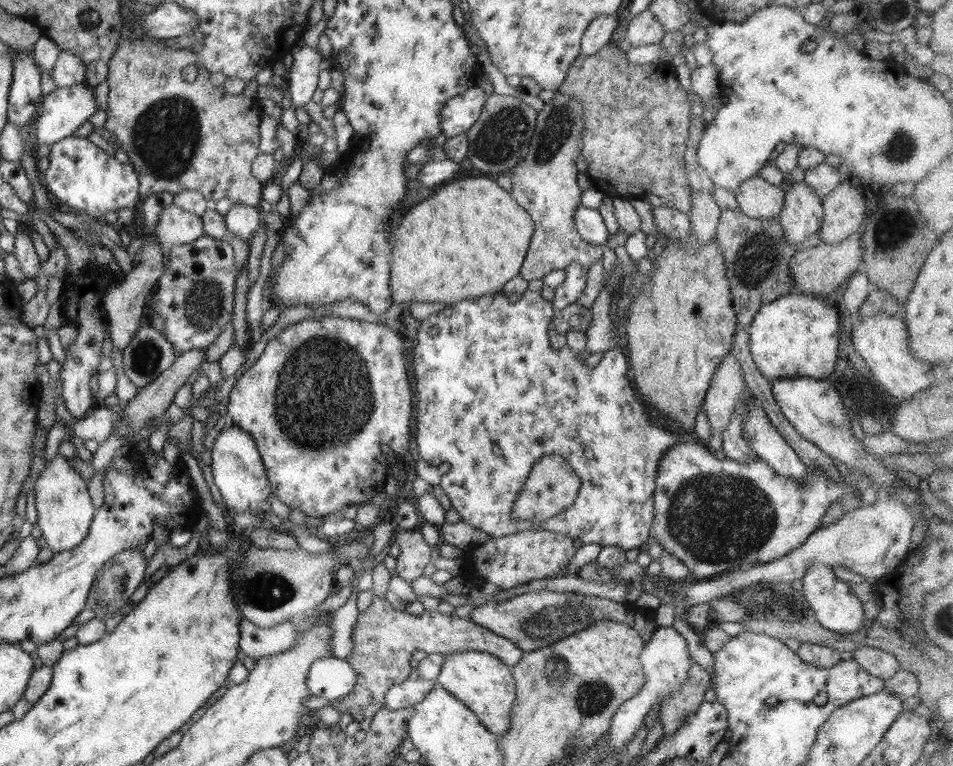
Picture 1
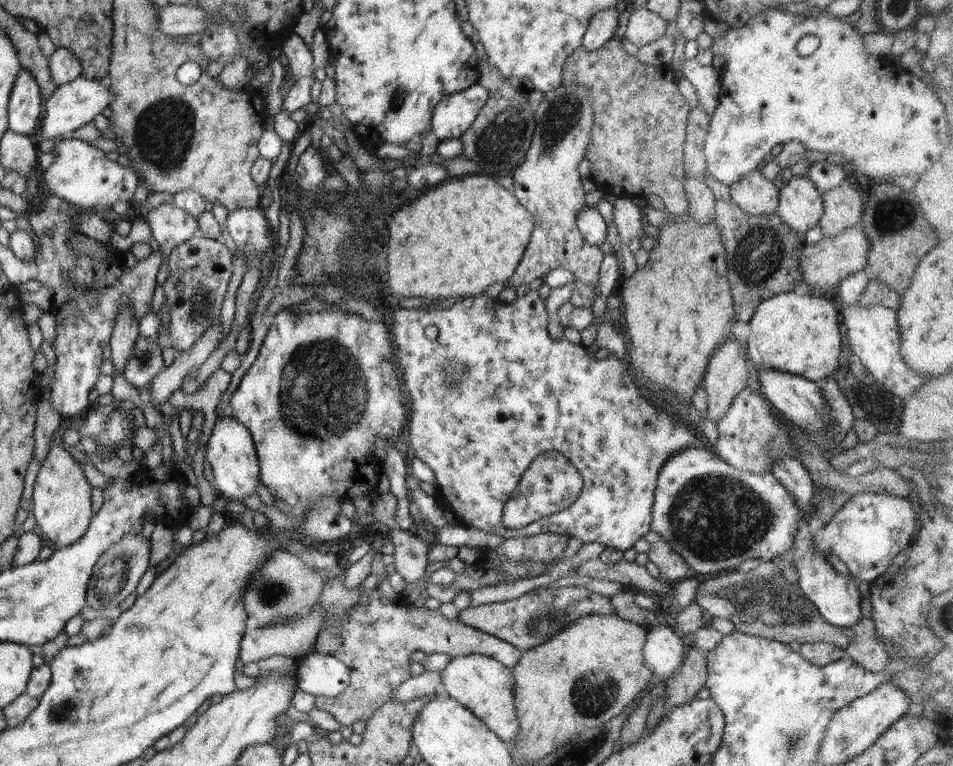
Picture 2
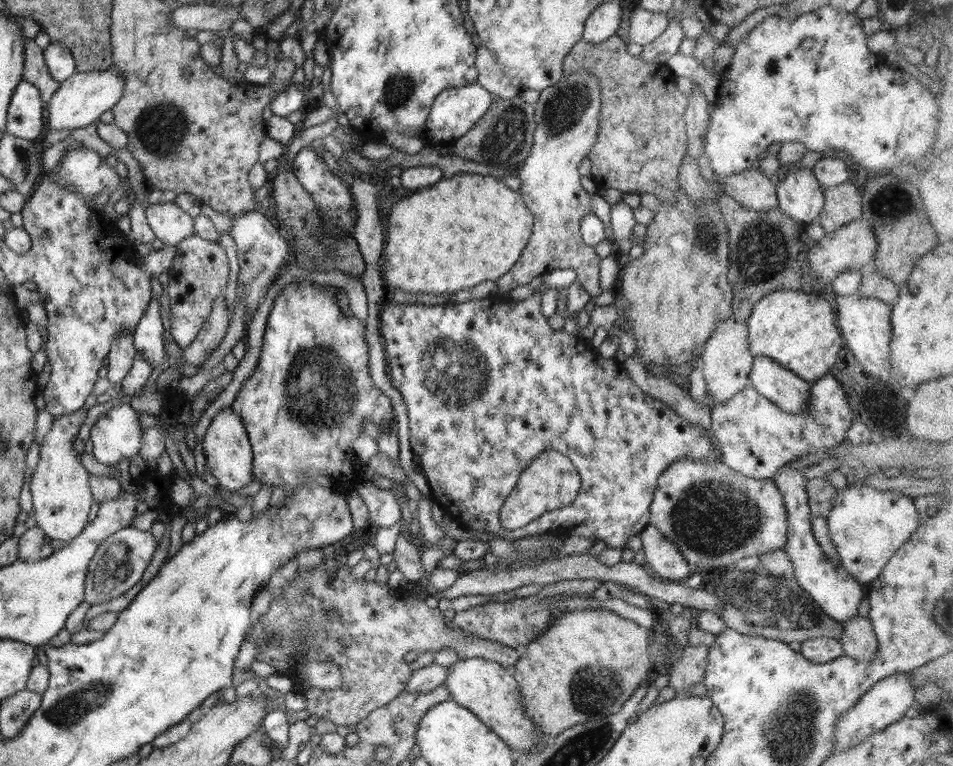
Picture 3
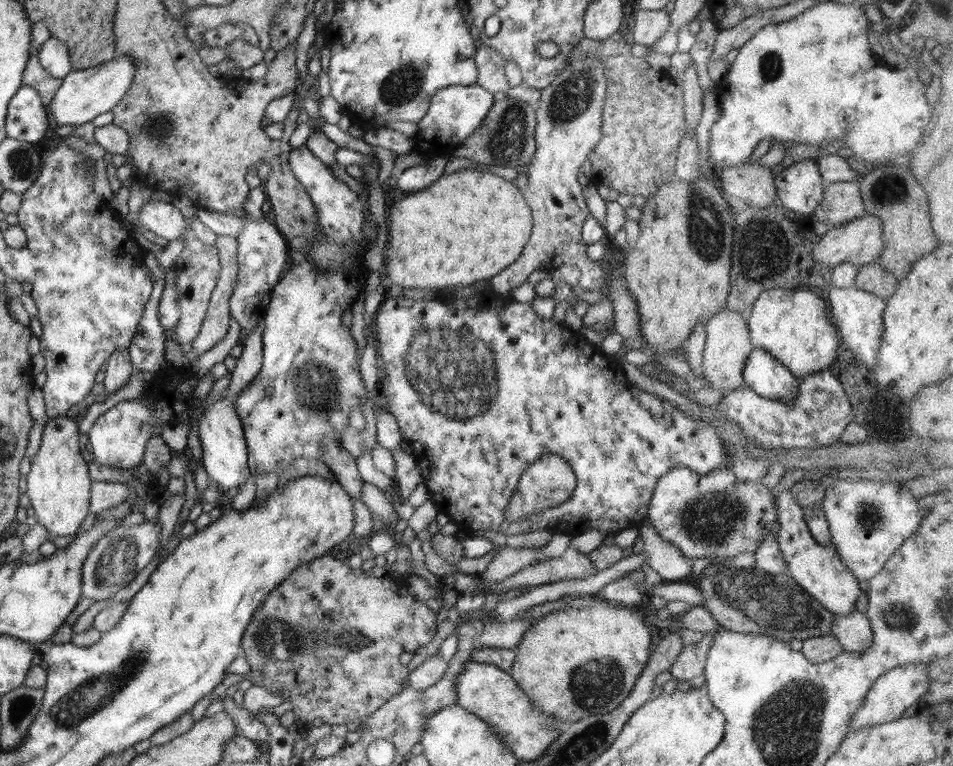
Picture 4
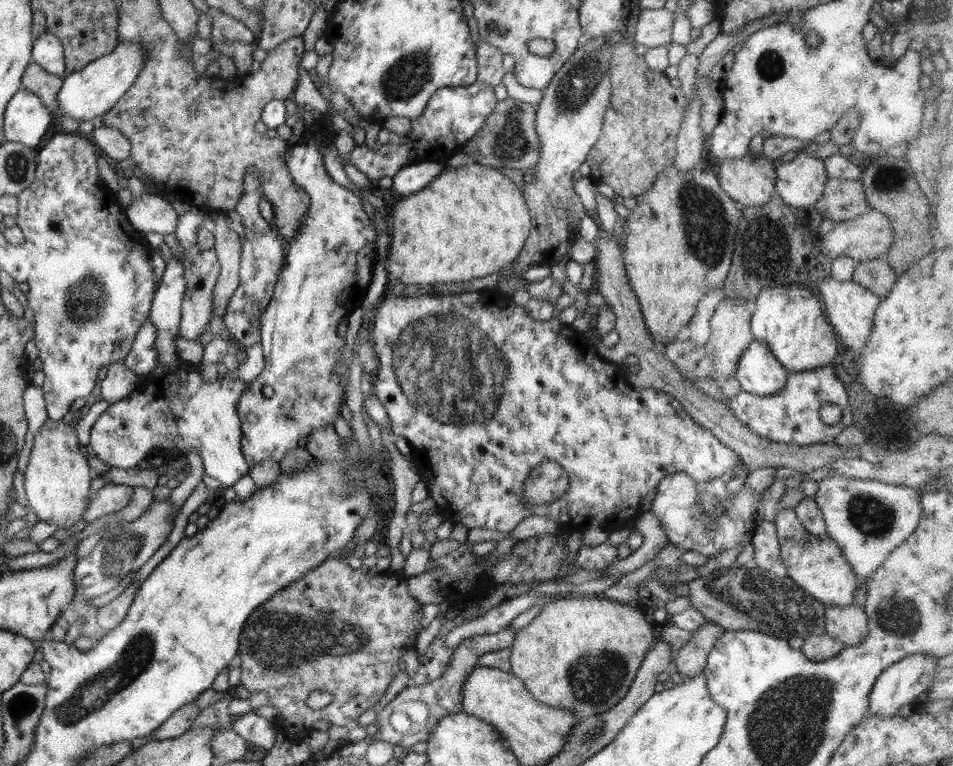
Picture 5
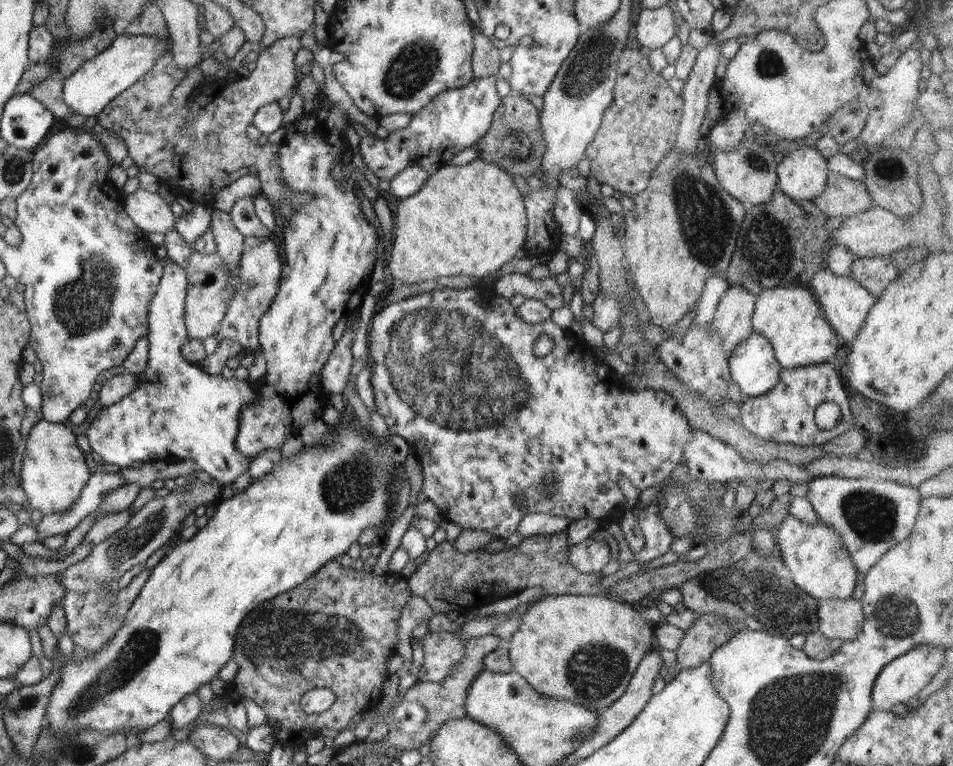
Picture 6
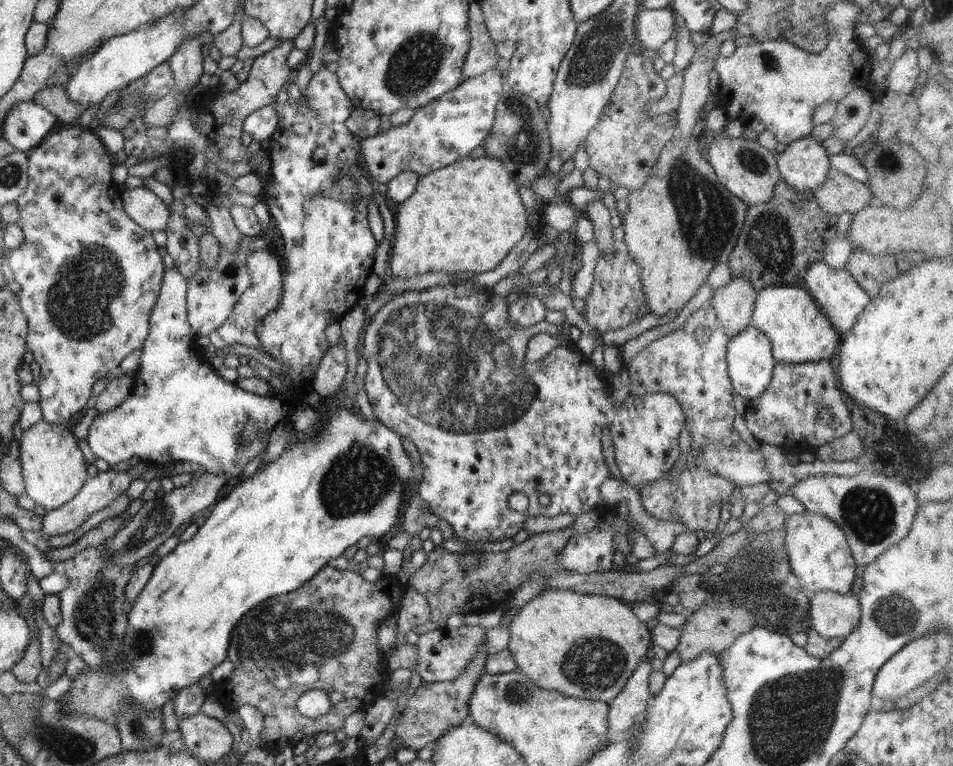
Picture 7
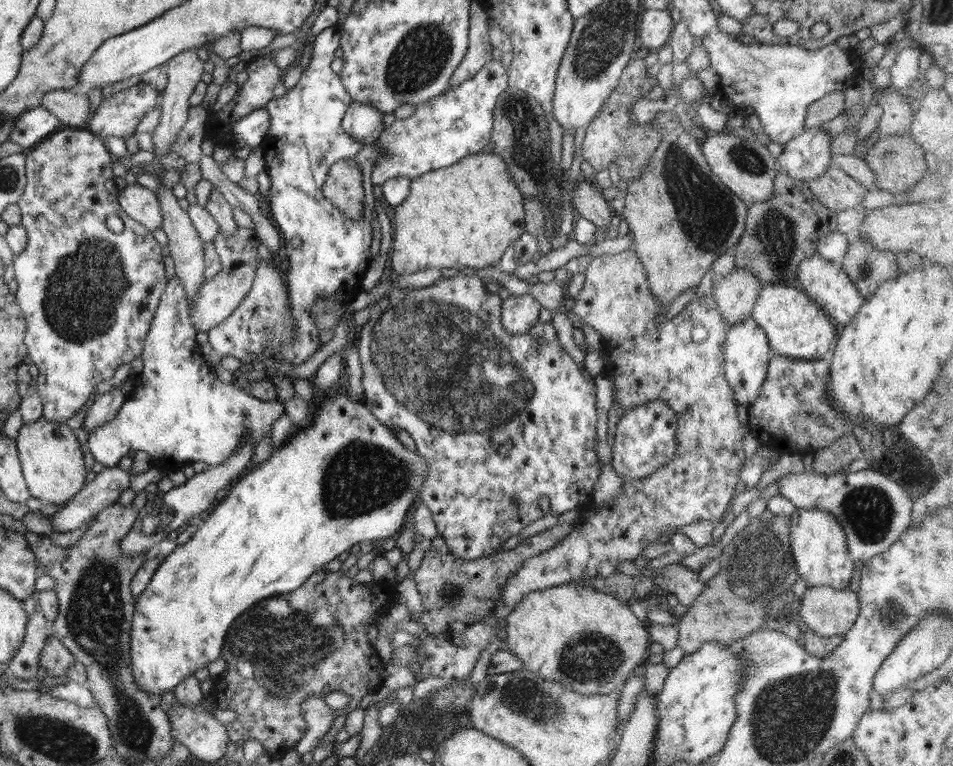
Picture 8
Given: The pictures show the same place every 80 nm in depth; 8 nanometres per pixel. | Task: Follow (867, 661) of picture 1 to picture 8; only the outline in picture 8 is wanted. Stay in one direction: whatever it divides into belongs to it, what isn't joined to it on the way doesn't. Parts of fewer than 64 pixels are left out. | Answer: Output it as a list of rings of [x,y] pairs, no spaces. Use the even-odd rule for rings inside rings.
[[[812,586],[802,594],[797,613],[810,630],[829,637],[843,635],[852,628],[859,606],[857,594],[850,589]]]

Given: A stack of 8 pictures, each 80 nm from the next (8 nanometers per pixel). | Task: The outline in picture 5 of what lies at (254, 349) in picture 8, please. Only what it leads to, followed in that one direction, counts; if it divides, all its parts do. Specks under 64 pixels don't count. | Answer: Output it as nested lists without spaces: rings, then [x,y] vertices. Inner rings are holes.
[[[273,228],[268,232],[246,233],[241,245],[239,283],[230,297],[223,321],[229,336],[236,339],[243,348],[260,342],[261,314],[270,303],[285,258],[280,235]]]

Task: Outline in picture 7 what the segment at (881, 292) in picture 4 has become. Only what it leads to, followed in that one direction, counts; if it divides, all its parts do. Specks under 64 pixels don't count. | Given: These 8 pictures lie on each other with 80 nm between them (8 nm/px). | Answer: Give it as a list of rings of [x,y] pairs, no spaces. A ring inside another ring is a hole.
[[[853,247],[845,270],[873,298],[885,282],[898,278],[900,270],[897,263],[895,255],[871,255]]]

